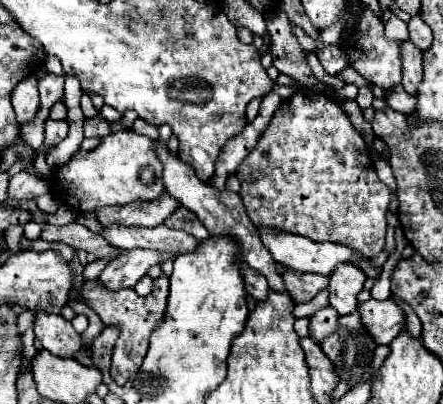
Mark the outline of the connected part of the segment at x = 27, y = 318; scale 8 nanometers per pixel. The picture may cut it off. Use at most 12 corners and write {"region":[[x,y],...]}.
{"region":[[24,310],[18,315],[20,333],[34,327],[34,313]]}

